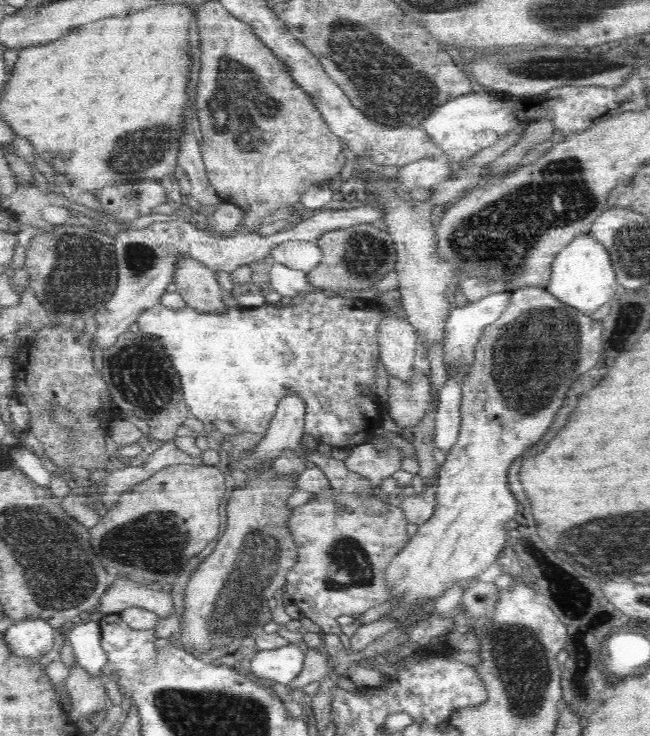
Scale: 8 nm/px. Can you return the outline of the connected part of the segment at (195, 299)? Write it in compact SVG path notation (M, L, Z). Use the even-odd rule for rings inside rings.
M180 256L176 262L174 284L187 306L198 312L224 314L229 306L222 301L225 292L216 274L204 263L189 256Z

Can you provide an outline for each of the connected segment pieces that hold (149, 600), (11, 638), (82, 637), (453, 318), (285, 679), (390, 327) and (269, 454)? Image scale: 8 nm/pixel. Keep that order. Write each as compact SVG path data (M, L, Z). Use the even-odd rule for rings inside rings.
M120 576L101 596L96 611L102 611L102 613L106 614L121 613L126 611L126 608L144 608L145 610L154 612L158 616L158 619L163 619L176 613L176 607L167 587L163 591L156 591L148 588L148 583L146 582L138 581L134 578L128 580L127 576Z
M26 618L4 634L7 648L17 658L40 660L52 649L56 631L46 620Z
M80 619L79 625L67 631L67 635L80 667L93 678L103 679L101 668L107 663L108 657L102 649L100 624Z
M508 291L494 293L484 296L482 300L465 305L464 307L456 307L449 312L447 321L445 322L445 333L443 338L443 361L447 372L447 378L454 376L456 368L463 368L465 372L469 372L470 364L474 360L474 348L482 336L483 328L496 322L500 315L504 312L510 294Z
M288 644L275 650L259 650L250 661L250 671L258 680L271 680L287 686L302 670L306 654L300 647Z
M386 315L377 332L379 358L390 376L407 381L414 372L418 335L410 321Z
M296 392L288 394L286 398L282 398L278 402L275 416L272 418L272 422L262 440L253 449L244 452L245 462L250 467L251 465L266 466L266 464L270 464L278 455L281 455L282 450L285 448L291 448L296 451L304 435L305 417L306 403L304 403L304 400Z

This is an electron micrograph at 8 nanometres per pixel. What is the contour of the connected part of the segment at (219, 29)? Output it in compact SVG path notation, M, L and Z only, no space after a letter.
M219 2L204 3L196 6L194 15L196 16L196 26L198 26L197 46L200 48L199 60L202 62L202 70L200 70L200 78L198 78L196 86L196 110L200 121L200 132L202 133L202 139L204 139L201 152L206 173L211 186L221 199L221 203L232 203L246 212L246 217L238 225L237 230L243 232L256 231L262 226L263 219L274 213L275 210L281 207L294 206L297 202L301 202L303 193L311 185L322 186L323 184L329 184L332 175L340 175L340 172L346 168L347 162L341 148L342 141L329 130L327 123L314 106L311 96L308 96L306 91L302 90L294 82L285 64L272 54L272 51L254 34L250 26L231 16Z

